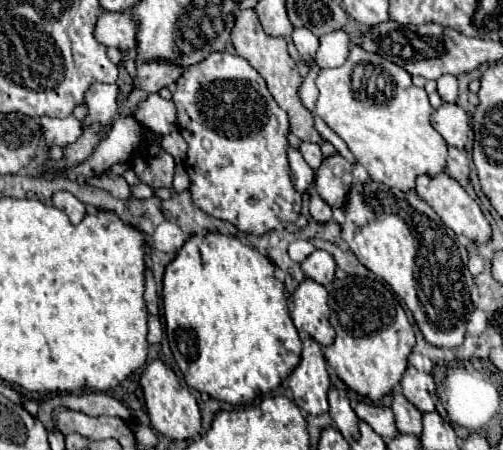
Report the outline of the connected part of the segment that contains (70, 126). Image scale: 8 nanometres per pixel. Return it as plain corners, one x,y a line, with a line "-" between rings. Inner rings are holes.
74,116
68,118
42,118
42,128
46,136
46,146
50,146
50,158
58,160
62,158
62,148
66,144
72,144
82,134
82,122
78,122

